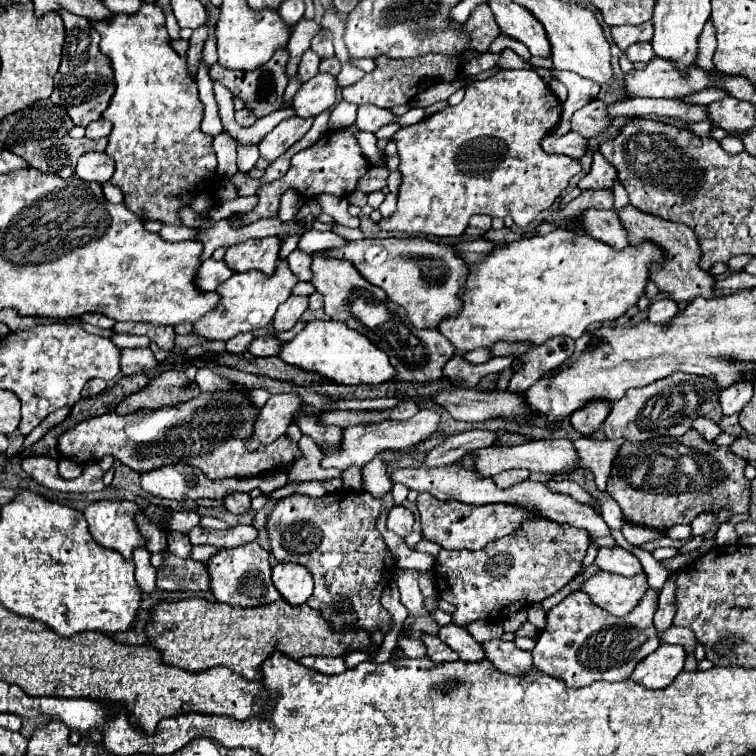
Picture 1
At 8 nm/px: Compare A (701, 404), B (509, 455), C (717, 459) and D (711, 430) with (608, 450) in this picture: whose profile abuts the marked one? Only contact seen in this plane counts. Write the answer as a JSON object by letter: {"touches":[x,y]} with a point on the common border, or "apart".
{"A":{"touches":[614,440]},"B":{"touches":[576,454]},"C":{"touches":[611,465]},"D":"apart"}

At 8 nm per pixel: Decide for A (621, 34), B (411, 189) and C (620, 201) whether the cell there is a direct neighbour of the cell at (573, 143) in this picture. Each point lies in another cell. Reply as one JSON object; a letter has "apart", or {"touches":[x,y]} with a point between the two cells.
{"A":"apart","B":{"touches":[555,152]},"C":"apart"}

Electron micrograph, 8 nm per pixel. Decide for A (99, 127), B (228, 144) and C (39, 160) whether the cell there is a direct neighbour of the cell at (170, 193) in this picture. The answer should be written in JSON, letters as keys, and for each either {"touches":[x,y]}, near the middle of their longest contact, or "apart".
{"A":{"touches":[111,124]},"B":{"touches":[216,159]},"C":{"touches":[106,144]}}

